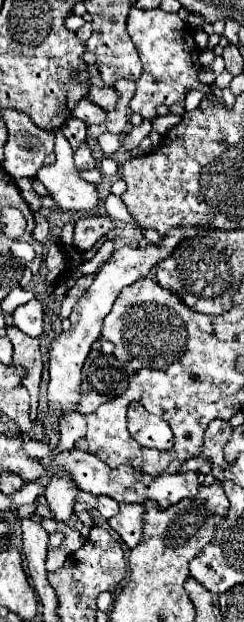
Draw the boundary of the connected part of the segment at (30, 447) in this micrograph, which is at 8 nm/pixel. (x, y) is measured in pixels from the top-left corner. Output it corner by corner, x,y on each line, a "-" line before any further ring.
35,440
23,444
23,450
25,450
27,454
41,459
47,455
51,455
54,449
55,448
52,448
49,444
37,442

